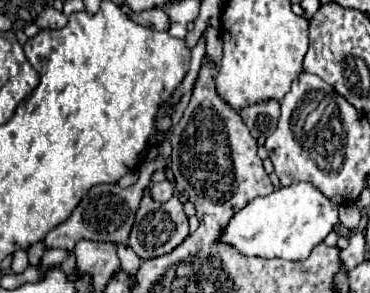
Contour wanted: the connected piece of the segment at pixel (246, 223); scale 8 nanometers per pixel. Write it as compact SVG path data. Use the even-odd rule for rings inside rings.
M298 182L292 184L288 188L278 188L268 196L260 196L254 198L246 208L242 208L240 212L234 214L234 218L230 220L226 234L222 236L222 240L226 240L228 244L232 244L236 250L240 250L244 256L260 256L260 258L284 258L284 260L306 260L310 256L310 252L324 242L324 238L340 224L340 216L338 216L338 204L328 200L312 182Z

